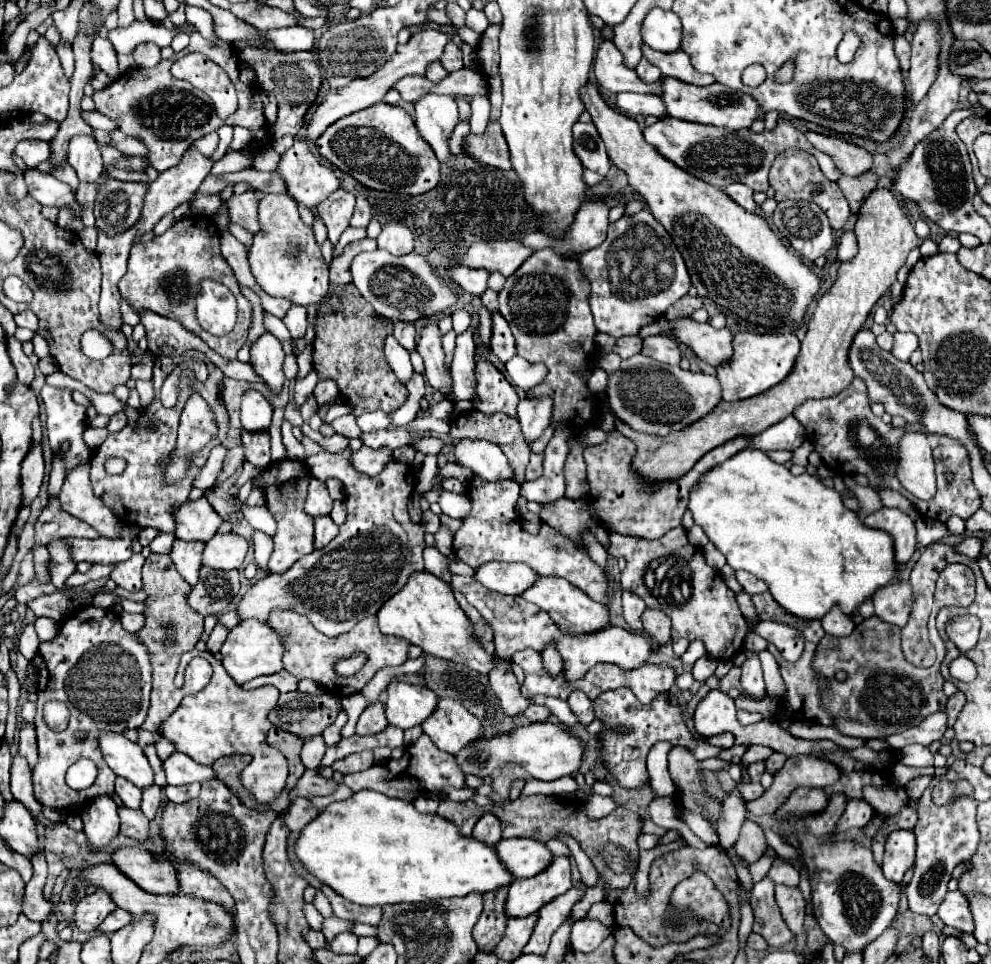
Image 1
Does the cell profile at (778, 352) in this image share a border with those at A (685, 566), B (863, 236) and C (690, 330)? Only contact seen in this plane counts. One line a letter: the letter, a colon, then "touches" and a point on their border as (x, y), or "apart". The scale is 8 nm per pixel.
A: apart
B: touches (771, 387)
C: touches (732, 352)

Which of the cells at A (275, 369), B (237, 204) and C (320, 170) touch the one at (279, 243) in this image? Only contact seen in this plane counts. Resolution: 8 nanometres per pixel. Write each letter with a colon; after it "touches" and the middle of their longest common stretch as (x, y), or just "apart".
A: apart
B: touches (256, 215)
C: touches (292, 198)

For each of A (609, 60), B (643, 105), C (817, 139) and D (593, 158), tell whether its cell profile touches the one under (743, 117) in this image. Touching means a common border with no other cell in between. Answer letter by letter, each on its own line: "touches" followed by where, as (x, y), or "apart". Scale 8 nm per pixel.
A: touches (660, 87)
B: touches (663, 105)
C: apart
D: apart

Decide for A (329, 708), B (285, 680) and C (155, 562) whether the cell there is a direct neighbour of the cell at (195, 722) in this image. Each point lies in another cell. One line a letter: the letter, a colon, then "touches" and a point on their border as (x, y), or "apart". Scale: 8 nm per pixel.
A: touches (272, 709)
B: touches (262, 686)
C: touches (177, 667)

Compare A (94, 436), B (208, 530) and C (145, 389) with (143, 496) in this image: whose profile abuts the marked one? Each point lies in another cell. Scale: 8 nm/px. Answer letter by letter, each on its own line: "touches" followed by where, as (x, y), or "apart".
A: touches (103, 441)
B: touches (173, 515)
C: touches (150, 402)

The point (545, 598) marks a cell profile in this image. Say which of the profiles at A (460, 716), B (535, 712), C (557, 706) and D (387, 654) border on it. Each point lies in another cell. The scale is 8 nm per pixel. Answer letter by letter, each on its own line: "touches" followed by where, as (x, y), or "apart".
A: apart
B: apart
C: apart
D: apart

